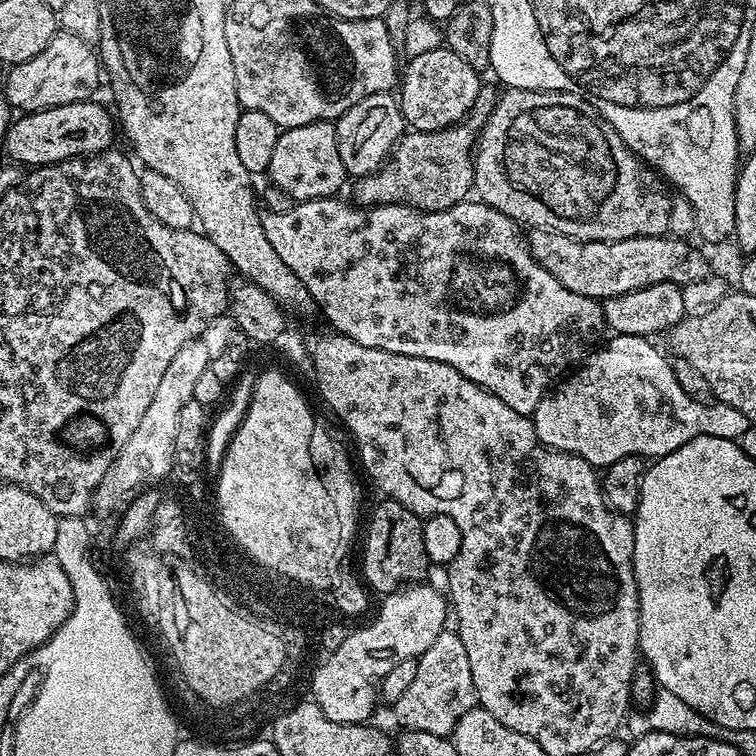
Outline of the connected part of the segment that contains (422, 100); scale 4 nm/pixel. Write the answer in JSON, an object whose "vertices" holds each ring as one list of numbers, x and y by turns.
{"vertices":[[446,46,418,54,407,61,408,69,403,69,398,84,398,103,405,125,418,132,437,132,451,128,467,117,478,98,482,83,481,73,476,72,458,54]]}

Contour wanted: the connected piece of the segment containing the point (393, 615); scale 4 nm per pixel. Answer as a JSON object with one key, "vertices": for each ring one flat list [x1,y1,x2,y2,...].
{"vertices":[[417,582,387,593,383,597,384,605,379,606,376,612,380,618,379,623,366,632,353,636,343,648,340,648,340,652,332,657,329,664,324,665,316,677,315,689,318,700,315,704,320,707,322,714,326,714,330,722,363,724,371,721,372,711,375,710,376,704,378,705,380,684,386,678,386,674,390,674,390,670,394,670,398,662,416,660,426,650,430,650,434,638,438,638,438,634,444,631,444,618,449,614,450,604,445,593,441,589,440,592,436,588,431,588,428,582]]}

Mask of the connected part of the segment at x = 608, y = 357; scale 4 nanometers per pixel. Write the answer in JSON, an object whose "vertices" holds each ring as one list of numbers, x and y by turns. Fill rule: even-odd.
{"vertices":[[613,335,611,339,609,344,601,343,583,361,582,366,577,367,567,378,561,379,538,402,530,419,536,427,540,443,559,452,574,454,590,462,593,468,604,470,627,456,665,456,699,436,721,436,727,440,739,441,740,433,749,426,747,418,738,410,719,402,692,400,686,390,678,386,678,378,674,378,673,361,667,355,664,357,651,344,651,339,621,335]]}

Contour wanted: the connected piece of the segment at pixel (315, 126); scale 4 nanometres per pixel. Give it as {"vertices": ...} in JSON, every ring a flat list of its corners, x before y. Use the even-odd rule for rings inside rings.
{"vertices":[[327,120,310,122,306,126,294,126,281,131,278,142,274,142,274,155,266,173,271,187,286,190,293,201,322,200,332,198,346,184,346,173,342,166,342,154,338,154,338,138,335,123]]}

